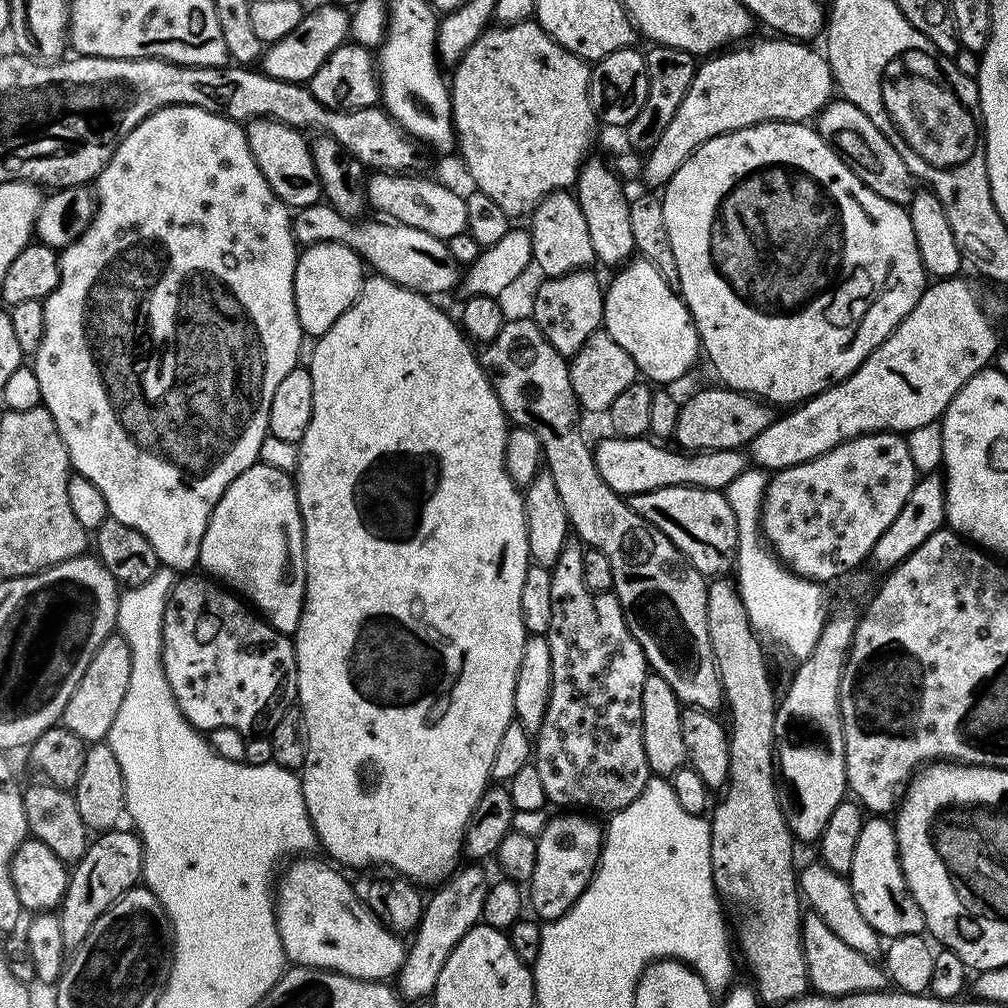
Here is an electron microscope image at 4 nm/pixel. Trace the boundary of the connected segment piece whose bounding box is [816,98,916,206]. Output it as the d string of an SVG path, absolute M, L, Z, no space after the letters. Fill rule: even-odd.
M843 98L831 101L819 113L816 129L857 178L864 185L870 186L870 190L901 206L906 206L912 200L916 191L912 172L906 162L903 162L898 150L890 145L886 136L858 107Z

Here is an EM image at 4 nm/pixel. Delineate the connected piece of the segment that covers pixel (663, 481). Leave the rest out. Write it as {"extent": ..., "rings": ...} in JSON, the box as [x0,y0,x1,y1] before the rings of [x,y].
{"extent":[595,435,750,498],"rings":[[[613,435],[611,439],[595,445],[598,474],[602,474],[602,482],[606,482],[610,490],[625,498],[634,497],[639,492],[665,488],[667,484],[691,484],[694,488],[725,490],[750,464],[749,457],[740,450],[713,452],[707,457],[708,464],[704,464],[705,457],[700,454],[660,456],[659,446],[651,444],[656,442],[648,438],[622,438]]]}

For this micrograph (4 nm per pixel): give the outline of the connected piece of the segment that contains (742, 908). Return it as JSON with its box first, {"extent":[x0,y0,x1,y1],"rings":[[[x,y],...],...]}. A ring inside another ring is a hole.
{"extent":[706,578,809,1006],"rings":[[[716,578],[708,585],[706,626],[710,630],[710,644],[714,650],[720,681],[724,687],[724,704],[732,715],[728,749],[730,774],[722,789],[720,801],[715,801],[710,812],[710,866],[717,893],[740,912],[740,921],[734,926],[734,936],[740,939],[744,960],[756,975],[755,991],[765,1005],[783,1006],[787,1000],[796,1000],[809,991],[806,958],[800,941],[802,897],[798,887],[798,872],[792,869],[792,844],[794,837],[788,828],[780,799],[776,793],[776,766],[774,763],[774,718],[778,707],[778,692],[772,689],[772,676],[764,662],[761,641],[748,623],[746,606],[743,605],[737,585],[728,578]]]}

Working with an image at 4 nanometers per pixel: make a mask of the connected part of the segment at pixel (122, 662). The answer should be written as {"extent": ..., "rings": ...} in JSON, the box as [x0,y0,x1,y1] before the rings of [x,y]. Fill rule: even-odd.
{"extent":[62,634,130,741],"rings":[[[113,634],[98,646],[94,658],[90,658],[90,666],[86,666],[86,674],[82,674],[82,682],[78,682],[74,694],[70,694],[62,717],[63,727],[70,729],[79,740],[103,741],[110,726],[114,726],[118,710],[122,710],[126,686],[130,686],[130,646],[119,634]]]}

